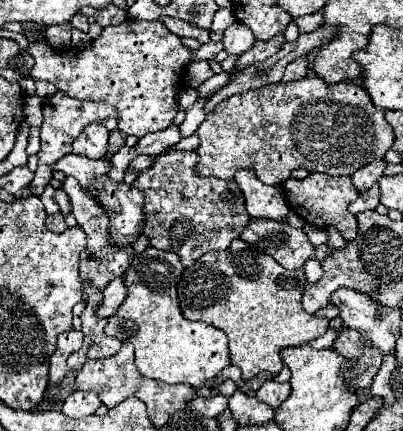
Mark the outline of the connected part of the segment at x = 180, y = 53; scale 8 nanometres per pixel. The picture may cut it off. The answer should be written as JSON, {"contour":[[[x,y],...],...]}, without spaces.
{"contour":[[[127,18],[119,26],[103,28],[103,34],[89,48],[69,48],[65,52],[55,52],[49,44],[29,44],[29,54],[35,58],[31,68],[31,76],[35,80],[47,80],[57,86],[57,90],[65,92],[77,100],[103,100],[113,104],[119,112],[119,130],[127,136],[145,136],[149,132],[159,132],[171,126],[177,110],[175,110],[175,92],[183,86],[185,68],[193,56],[189,48],[181,44],[181,38],[171,34],[159,20],[133,20]]]}

